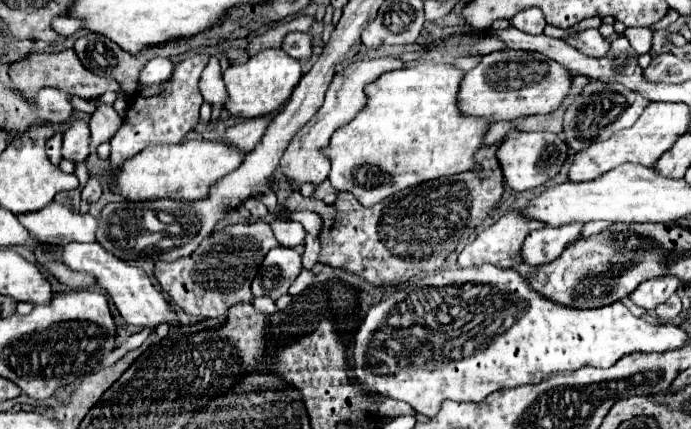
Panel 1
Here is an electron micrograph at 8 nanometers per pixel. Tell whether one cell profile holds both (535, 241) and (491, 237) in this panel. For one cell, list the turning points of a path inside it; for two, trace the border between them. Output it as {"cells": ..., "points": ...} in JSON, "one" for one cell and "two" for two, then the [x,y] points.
{"cells":"two","points":[[521,263],[521,247],[524,243],[524,240],[526,239],[526,236],[528,236],[530,232],[545,228],[545,226]]}

